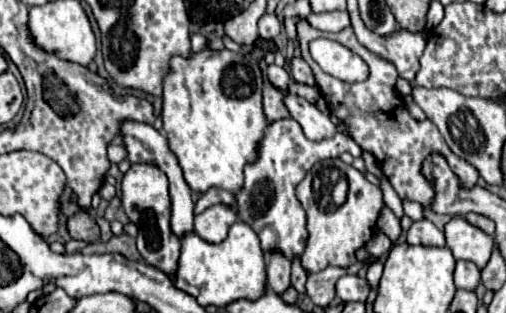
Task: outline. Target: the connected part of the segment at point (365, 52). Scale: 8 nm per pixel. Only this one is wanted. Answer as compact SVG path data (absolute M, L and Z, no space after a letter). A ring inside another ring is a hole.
M301 19L297 23L297 39L299 39L299 47L303 51L303 59L309 63L309 67L313 69L317 87L323 95L323 99L327 101L331 115L335 115L345 127L347 127L347 135L359 143L359 147L363 151L369 151L381 171L385 173L385 177L389 179L389 183L393 185L393 189L397 191L397 195L401 199L407 201L417 201L423 205L423 209L431 207L431 197L435 197L435 189L431 189L431 181L427 181L427 177L423 177L423 173L419 173L425 157L429 157L431 153L439 151L445 155L449 167L453 169L453 173L459 177L459 183L463 185L463 189L473 189L479 181L479 171L469 163L463 161L459 155L451 153L451 149L447 149L447 143L443 141L439 129L435 129L435 125L431 121L417 121L411 117L411 113L407 111L403 99L399 97L399 93L395 91L395 81L399 79L399 73L395 69L395 65L391 65L391 61L383 61L383 57L375 57L375 53L371 53L367 47L359 45L355 31L349 27L345 27L339 33L325 33L319 31L315 27L311 27L307 23L307 19ZM313 39L331 39L341 43L343 47L347 47L349 51L353 51L355 55L359 55L367 65L369 65L369 77L361 83L345 83L329 73L325 73L309 55L307 45Z

